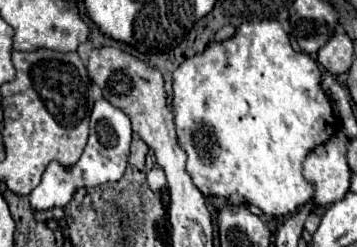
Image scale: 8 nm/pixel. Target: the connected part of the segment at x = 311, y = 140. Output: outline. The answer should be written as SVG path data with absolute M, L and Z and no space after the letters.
M263 20L257 24L241 24L237 28L237 32L223 40L223 42L213 42L209 44L201 54L195 54L193 58L185 60L175 72L173 72L173 94L171 94L171 110L175 114L175 132L177 132L177 142L179 146L183 146L185 154L187 154L187 174L191 176L193 184L205 194L205 196L221 196L221 198L229 198L233 202L247 202L247 204L255 204L259 206L267 216L273 218L283 218L289 216L291 212L295 212L299 206L303 206L309 198L311 198L311 184L301 176L301 164L307 158L307 154L327 142L327 138L331 138L331 134L335 132L337 126L337 118L333 114L331 102L325 96L325 92L321 90L321 68L319 64L303 52L295 52L291 48L289 36L287 32L281 28L281 24L277 20Z

